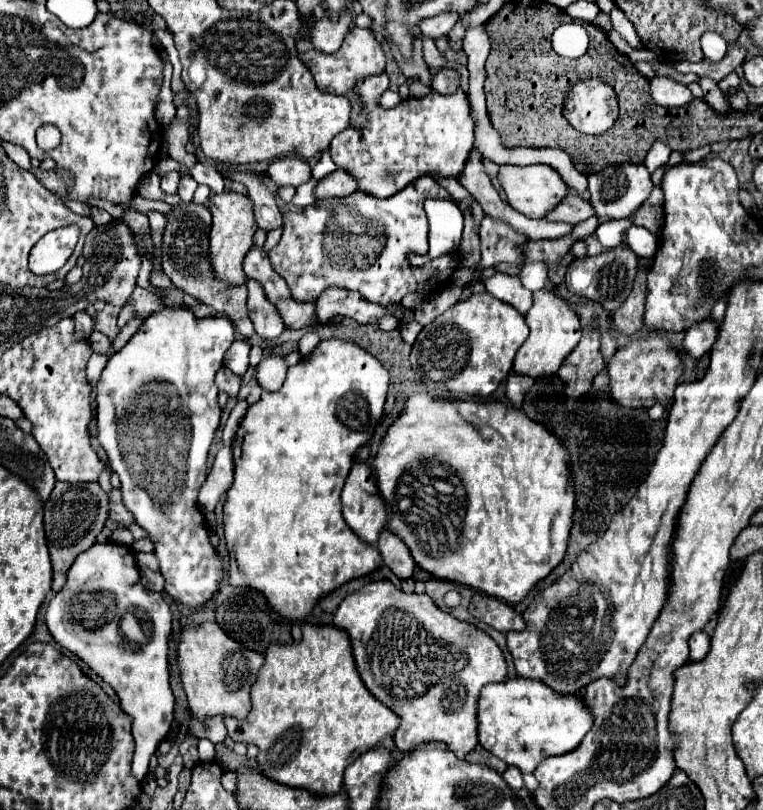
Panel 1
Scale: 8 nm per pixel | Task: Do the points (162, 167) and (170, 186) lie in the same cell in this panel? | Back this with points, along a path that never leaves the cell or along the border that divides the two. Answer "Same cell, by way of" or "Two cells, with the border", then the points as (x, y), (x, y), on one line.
Two cells, with the border (161, 178), (164, 177), (166, 173), (170, 173), (170, 171), (180, 172)

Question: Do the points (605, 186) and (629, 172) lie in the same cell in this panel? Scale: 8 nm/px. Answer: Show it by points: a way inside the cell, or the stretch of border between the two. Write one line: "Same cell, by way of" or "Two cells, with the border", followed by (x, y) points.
Same cell, by way of (621, 169)

